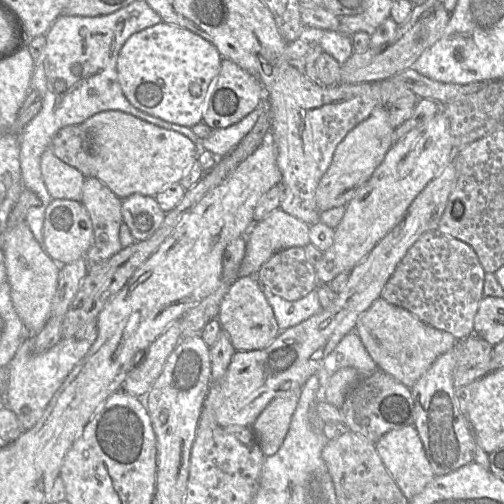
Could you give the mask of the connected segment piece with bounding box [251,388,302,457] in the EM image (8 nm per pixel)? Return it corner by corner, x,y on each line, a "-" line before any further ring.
295,388
280,392
253,423
251,428
264,456
275,454
282,445
301,390

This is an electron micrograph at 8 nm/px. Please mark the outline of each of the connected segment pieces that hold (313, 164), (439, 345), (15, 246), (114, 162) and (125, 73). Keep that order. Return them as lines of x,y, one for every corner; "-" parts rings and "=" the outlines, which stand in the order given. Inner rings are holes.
282,63
279,68
273,68
268,77
263,77
262,85
271,104
271,130
282,175
283,197
279,208
309,226
320,221
315,193
331,165
336,147
376,107
388,105
388,96
396,87
406,86
420,99
432,99
445,105
481,90
488,82
443,83
409,68
380,81
324,86
308,79
295,64
=
382,297
361,314
355,331
381,370
411,388
435,360
455,346
457,339
449,332
419,320
410,311
388,303
=
26,221
5,231
1,248
1,261
6,268
14,309
31,336
35,335
51,318
60,264
47,255
43,246
35,239
=
121,111
99,112
81,123
80,127
94,160
95,177
121,200
135,193
155,196
167,185
179,182
198,156
195,143
187,136
=
158,23
131,35
117,59
118,82
132,106
170,123
193,127
203,119
223,57
201,36
177,25

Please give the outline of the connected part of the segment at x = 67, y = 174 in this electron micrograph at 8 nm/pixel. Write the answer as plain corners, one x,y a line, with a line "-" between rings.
50,149
43,152
40,167
52,200
82,200
82,187
86,177
79,170
60,160

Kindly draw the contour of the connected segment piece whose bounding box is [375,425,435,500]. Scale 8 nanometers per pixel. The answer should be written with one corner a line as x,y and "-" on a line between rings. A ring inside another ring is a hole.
414,425
387,432
375,443
375,447
384,466
408,500
419,494
435,477

